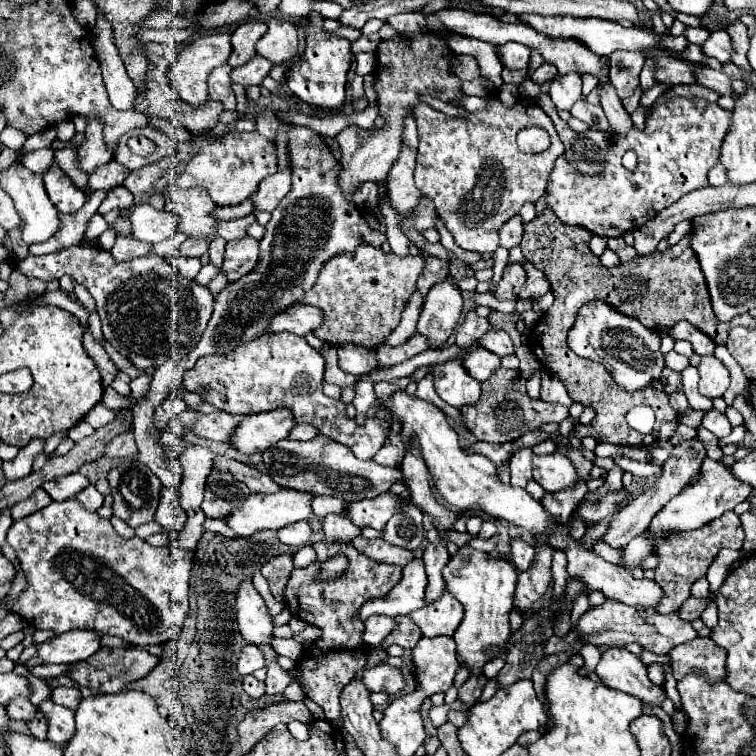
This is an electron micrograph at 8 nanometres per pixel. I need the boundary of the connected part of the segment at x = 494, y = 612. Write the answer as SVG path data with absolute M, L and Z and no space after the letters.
M465 543L443 567L443 579L445 579L447 591L465 609L465 617L453 635L455 643L457 643L457 659L463 661L463 665L467 665L471 669L471 673L479 675L483 665L491 659L489 655L483 653L483 647L503 645L503 643L507 643L507 639L511 635L509 611L513 609L513 591L517 585L517 569L501 557L491 557L489 553L475 551L469 543Z

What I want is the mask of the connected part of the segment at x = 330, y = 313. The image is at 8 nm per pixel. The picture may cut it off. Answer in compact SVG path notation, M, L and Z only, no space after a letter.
M361 245L349 255L337 255L337 259L325 263L315 287L305 295L307 305L325 311L325 327L319 327L315 335L331 345L353 343L375 349L399 325L401 311L415 291L415 281L425 265L427 259L421 255L397 257L371 245Z

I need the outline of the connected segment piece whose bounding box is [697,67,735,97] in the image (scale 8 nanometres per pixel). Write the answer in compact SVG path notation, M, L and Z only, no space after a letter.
M705 67L705 71L701 71L701 75L697 75L697 83L717 91L719 95L727 95L727 97L735 97L735 91L731 89L731 79L729 75L725 75L723 71L715 71Z

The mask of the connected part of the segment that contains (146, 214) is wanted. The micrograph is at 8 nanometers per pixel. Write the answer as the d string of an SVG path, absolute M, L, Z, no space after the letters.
M139 203L129 219L133 223L133 237L143 243L165 241L179 229L177 215L169 211L157 211L149 203Z

